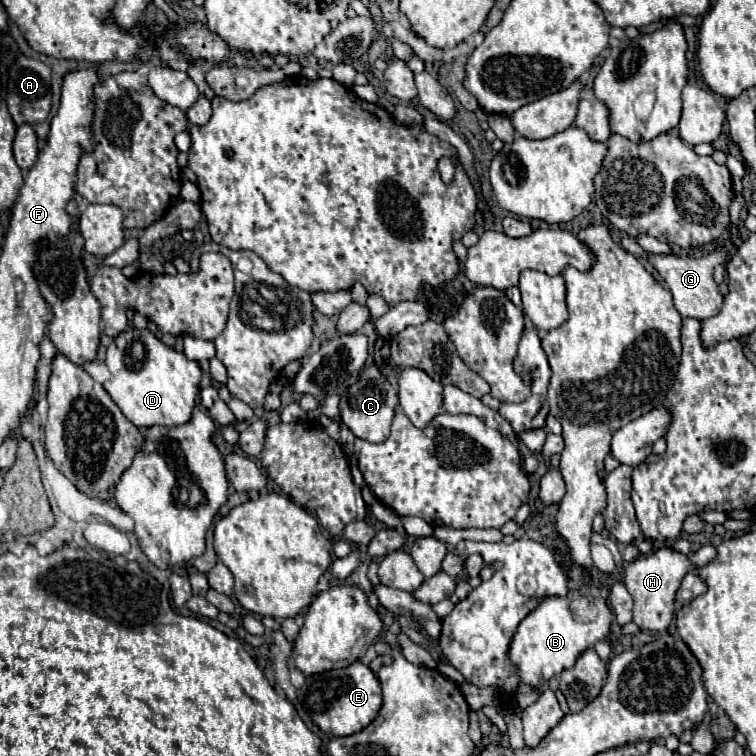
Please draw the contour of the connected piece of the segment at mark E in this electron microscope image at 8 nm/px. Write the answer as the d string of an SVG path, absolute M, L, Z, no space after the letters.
M352 663L350 667L344 669L332 669L324 671L318 675L306 677L306 683L298 691L298 697L306 711L310 713L312 721L324 731L332 733L334 737L344 737L344 735L354 735L366 725L370 725L380 711L382 705L382 689L380 681L372 673L370 667L362 663Z

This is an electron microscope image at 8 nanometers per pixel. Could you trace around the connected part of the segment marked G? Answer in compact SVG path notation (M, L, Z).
M722 251L712 253L712 255L704 255L700 259L690 259L690 257L676 257L676 255L654 255L650 253L650 263L654 265L654 269L662 275L662 279L666 281L668 289L674 295L674 307L678 309L678 313L682 317L694 317L698 321L712 317L720 311L722 305L722 293L718 291L716 281L712 279L714 267L718 263L724 263L726 257Z

